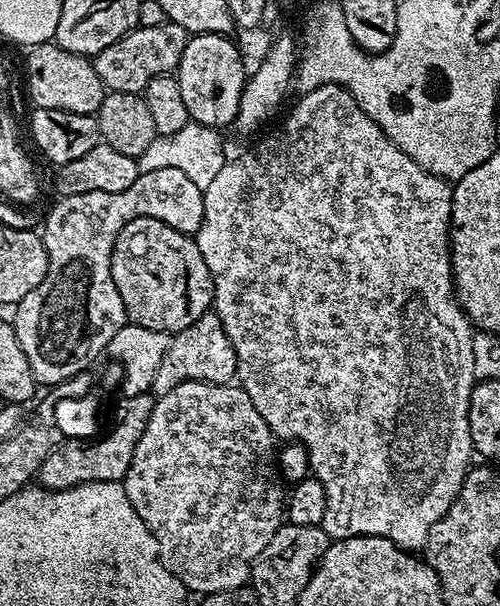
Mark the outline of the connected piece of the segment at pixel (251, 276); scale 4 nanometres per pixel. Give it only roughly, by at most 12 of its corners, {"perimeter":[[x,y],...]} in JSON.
{"perimeter":[[338,84],[203,190],[235,377],[329,539],[474,462],[452,186]]}

